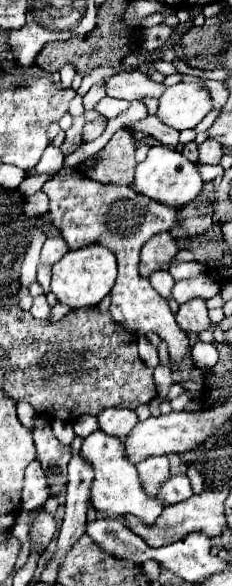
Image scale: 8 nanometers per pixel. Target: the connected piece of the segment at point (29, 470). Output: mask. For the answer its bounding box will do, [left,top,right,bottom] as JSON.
[22,461,52,511]

